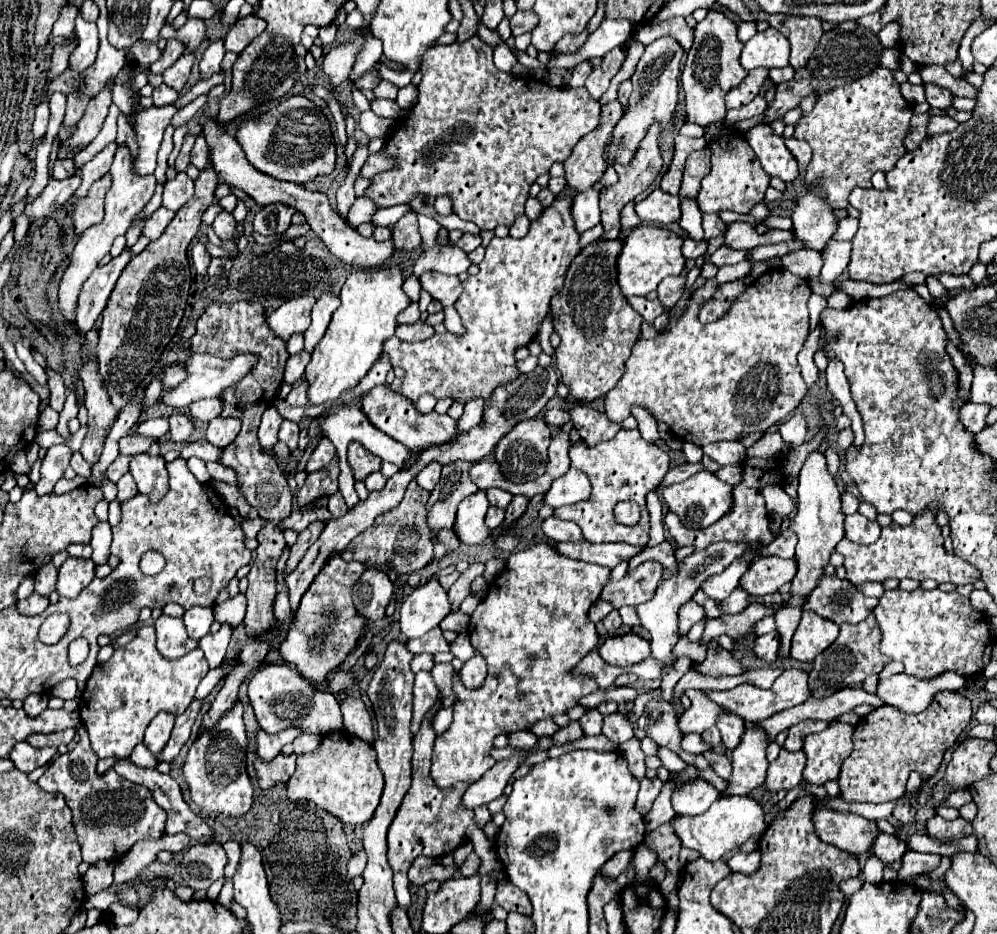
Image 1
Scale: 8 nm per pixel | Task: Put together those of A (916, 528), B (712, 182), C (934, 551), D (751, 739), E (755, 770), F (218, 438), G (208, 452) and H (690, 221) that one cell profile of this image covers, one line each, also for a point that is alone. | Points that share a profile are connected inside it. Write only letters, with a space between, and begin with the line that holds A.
A C
B
D E
F
G
H

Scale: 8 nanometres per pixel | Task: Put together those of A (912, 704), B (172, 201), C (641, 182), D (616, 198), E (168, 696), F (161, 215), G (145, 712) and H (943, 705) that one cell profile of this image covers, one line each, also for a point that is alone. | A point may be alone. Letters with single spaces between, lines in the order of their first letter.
A
B
C D
E G
F
H

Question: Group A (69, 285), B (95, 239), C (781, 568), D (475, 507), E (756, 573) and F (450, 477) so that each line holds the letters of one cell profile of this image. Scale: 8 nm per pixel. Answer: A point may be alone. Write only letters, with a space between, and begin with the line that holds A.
A B
C E
D
F

